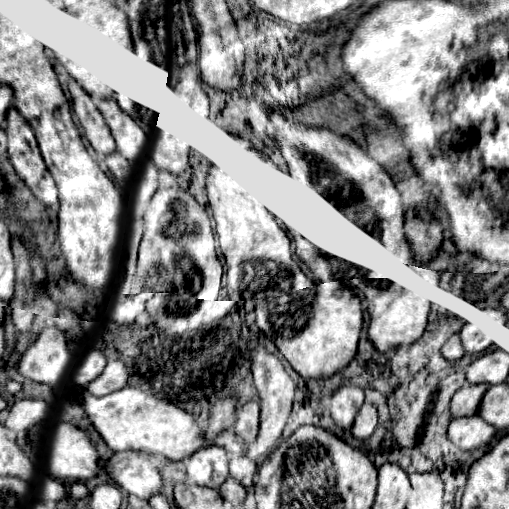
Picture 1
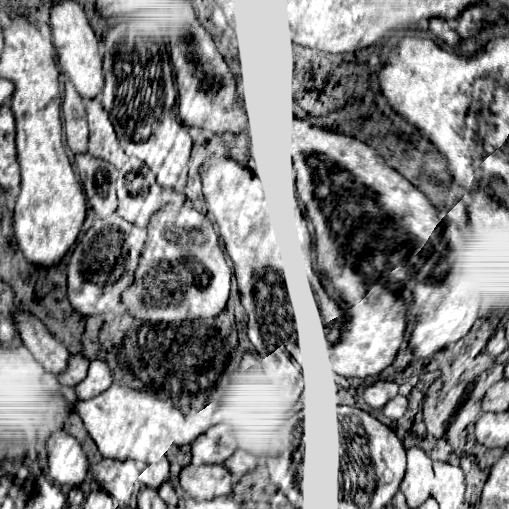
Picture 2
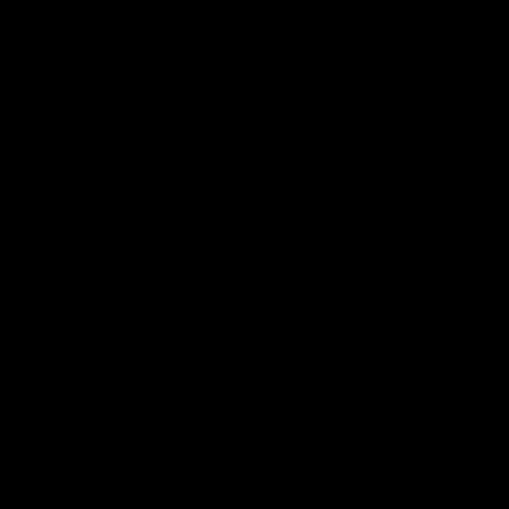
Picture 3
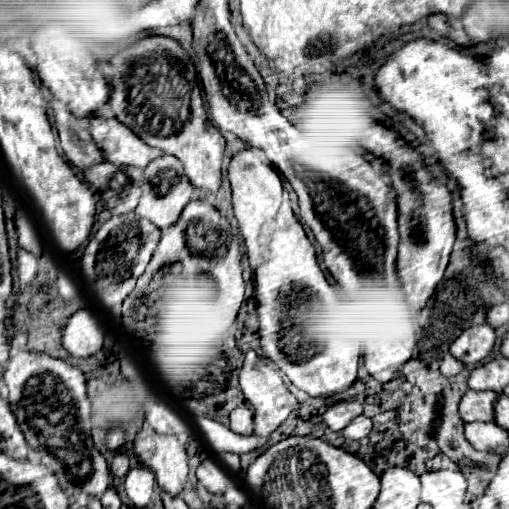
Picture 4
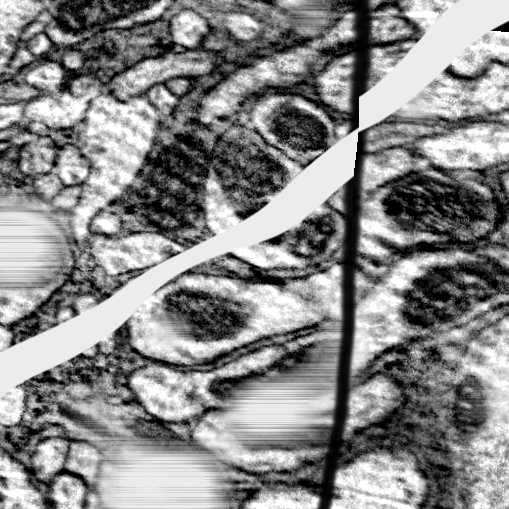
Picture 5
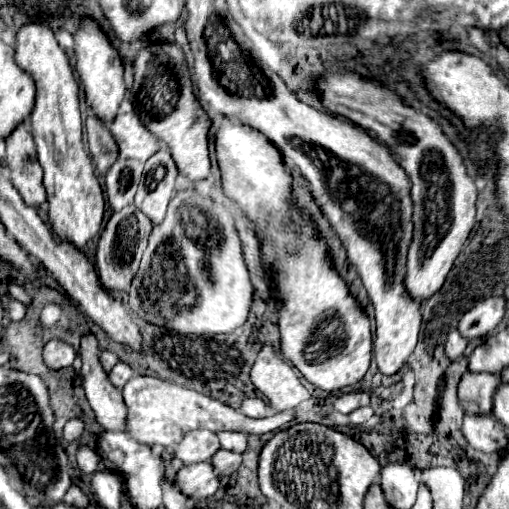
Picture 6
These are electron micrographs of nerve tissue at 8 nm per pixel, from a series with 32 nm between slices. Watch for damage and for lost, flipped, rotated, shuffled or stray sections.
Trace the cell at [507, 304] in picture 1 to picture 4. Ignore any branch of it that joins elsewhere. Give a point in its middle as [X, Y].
[500, 315]

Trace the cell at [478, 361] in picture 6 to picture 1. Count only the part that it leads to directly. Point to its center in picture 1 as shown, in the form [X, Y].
[491, 369]

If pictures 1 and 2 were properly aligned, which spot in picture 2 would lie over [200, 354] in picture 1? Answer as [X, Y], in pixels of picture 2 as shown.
[188, 345]

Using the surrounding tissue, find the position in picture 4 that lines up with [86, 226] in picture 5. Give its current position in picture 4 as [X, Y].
[250, 438]

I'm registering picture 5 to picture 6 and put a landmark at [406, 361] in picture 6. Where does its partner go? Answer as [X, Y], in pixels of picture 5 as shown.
[134, 399]

